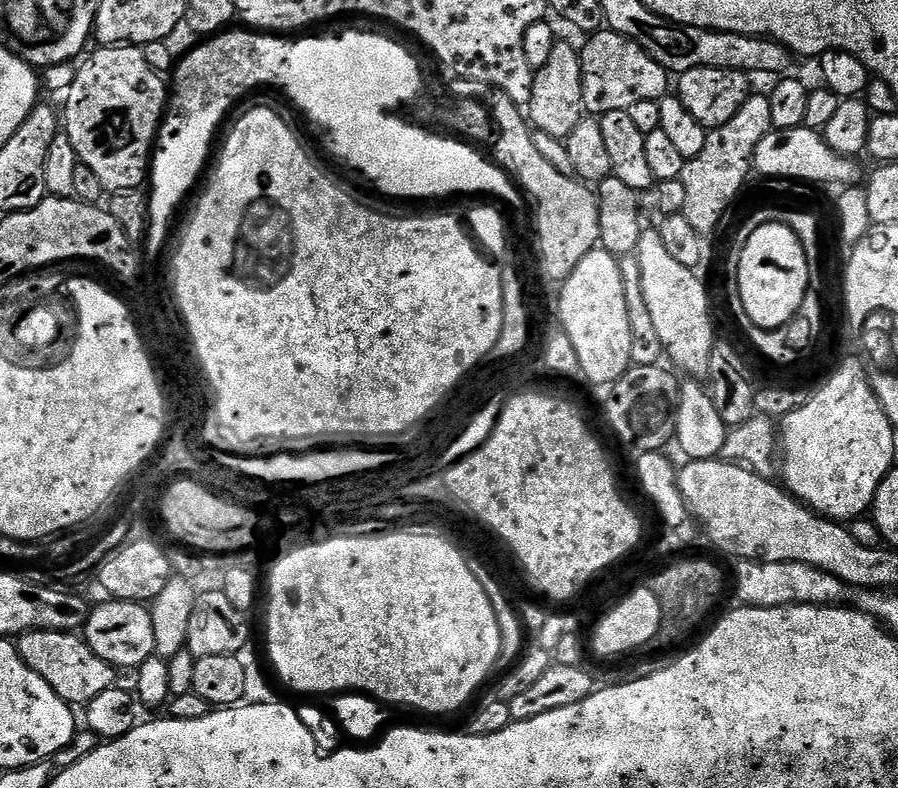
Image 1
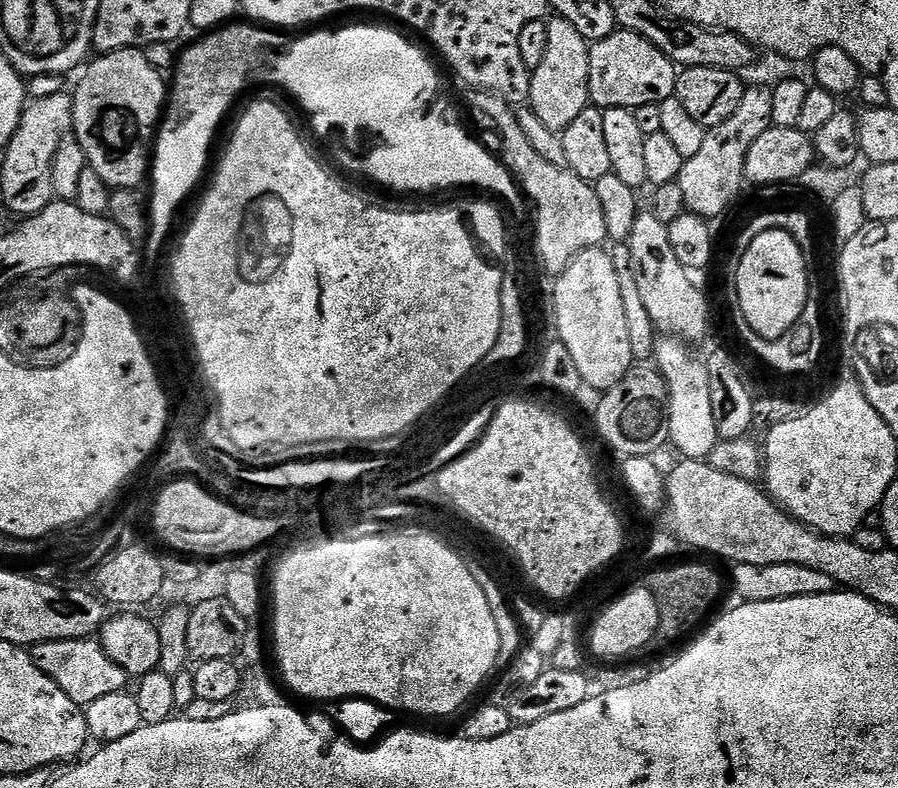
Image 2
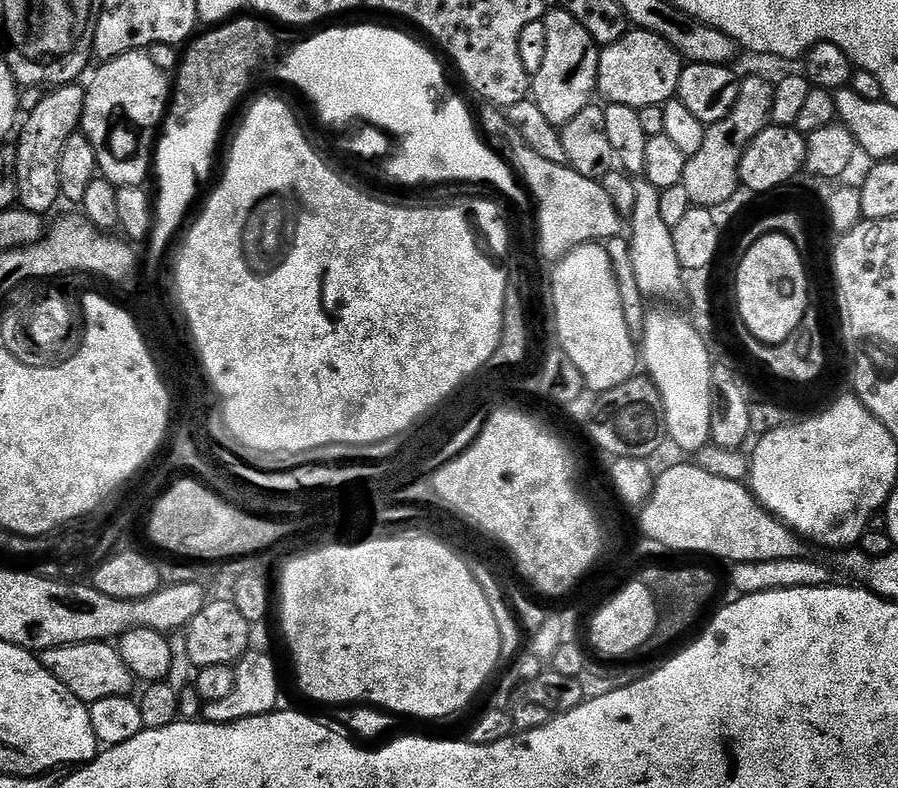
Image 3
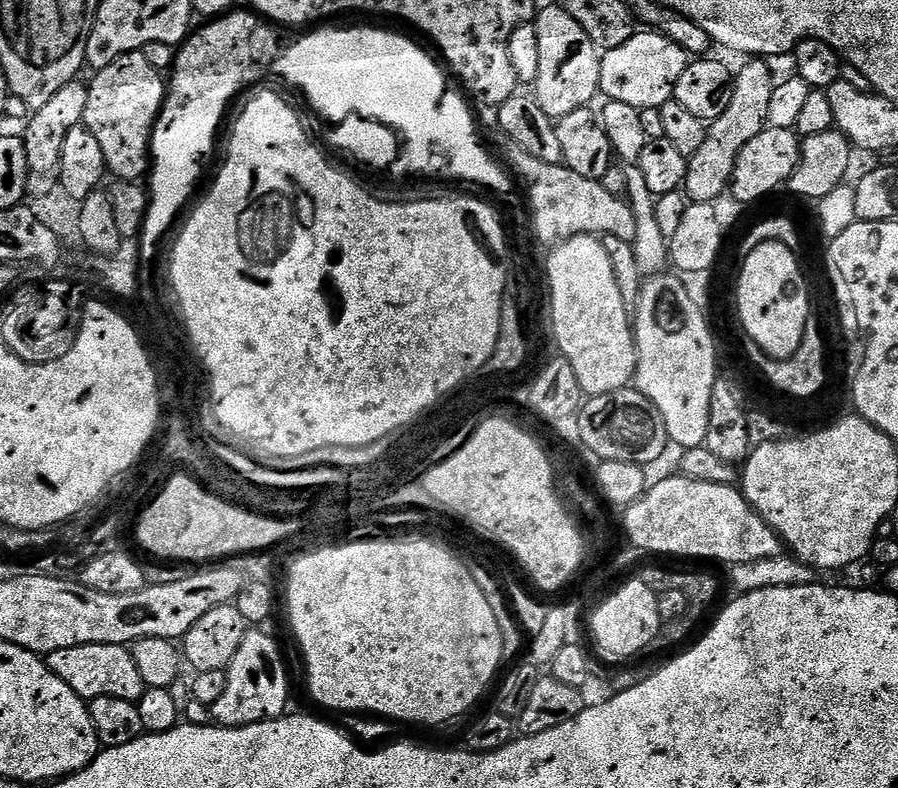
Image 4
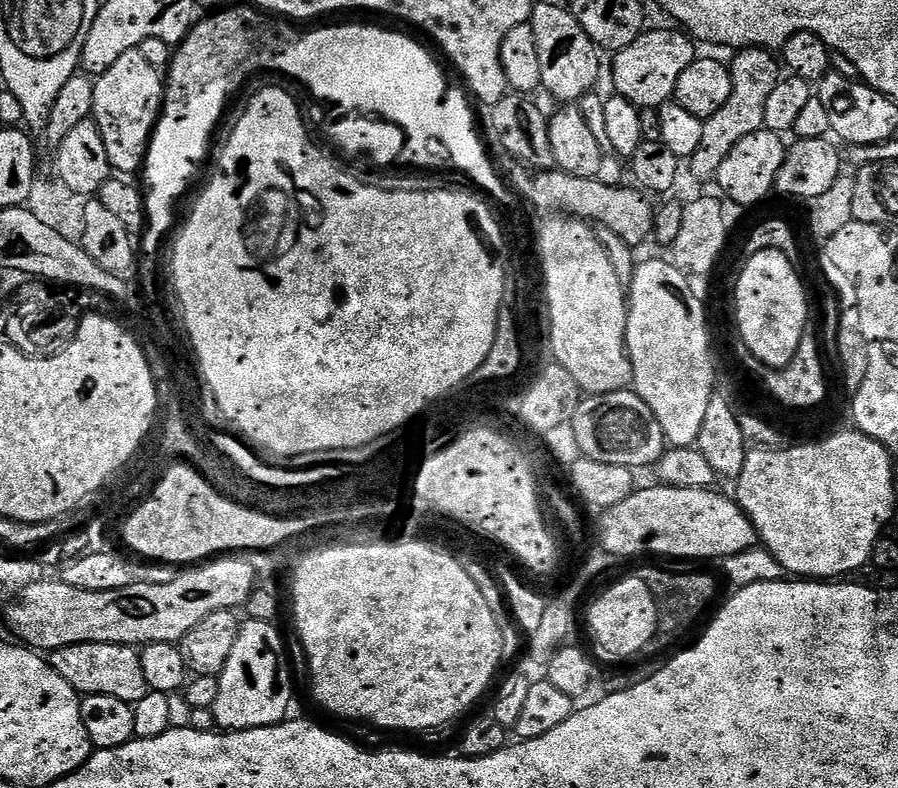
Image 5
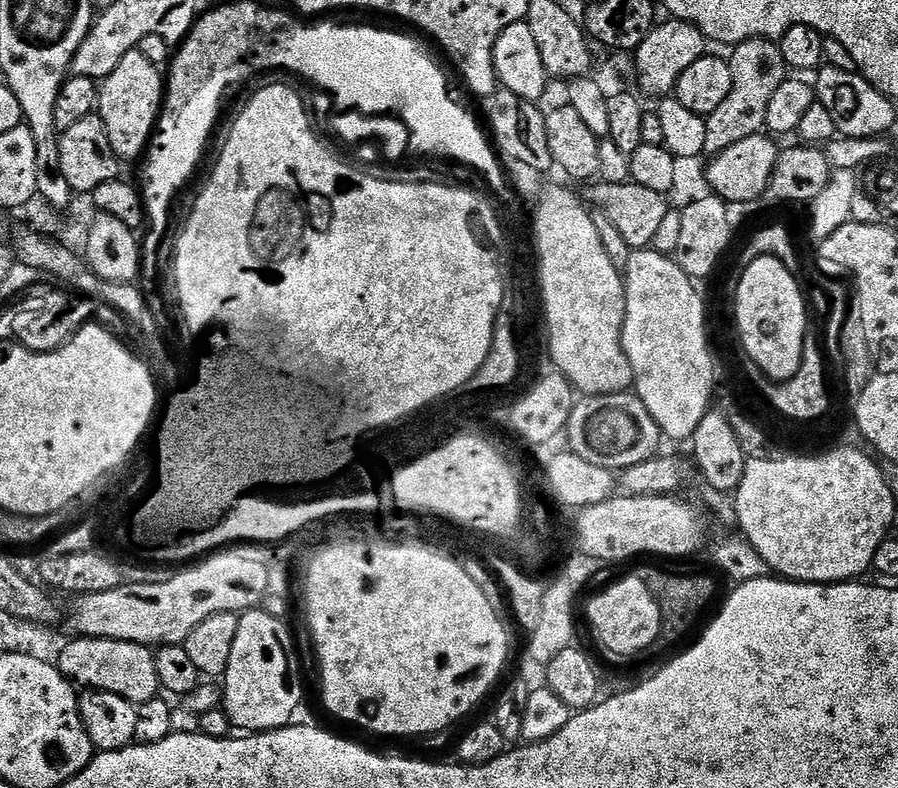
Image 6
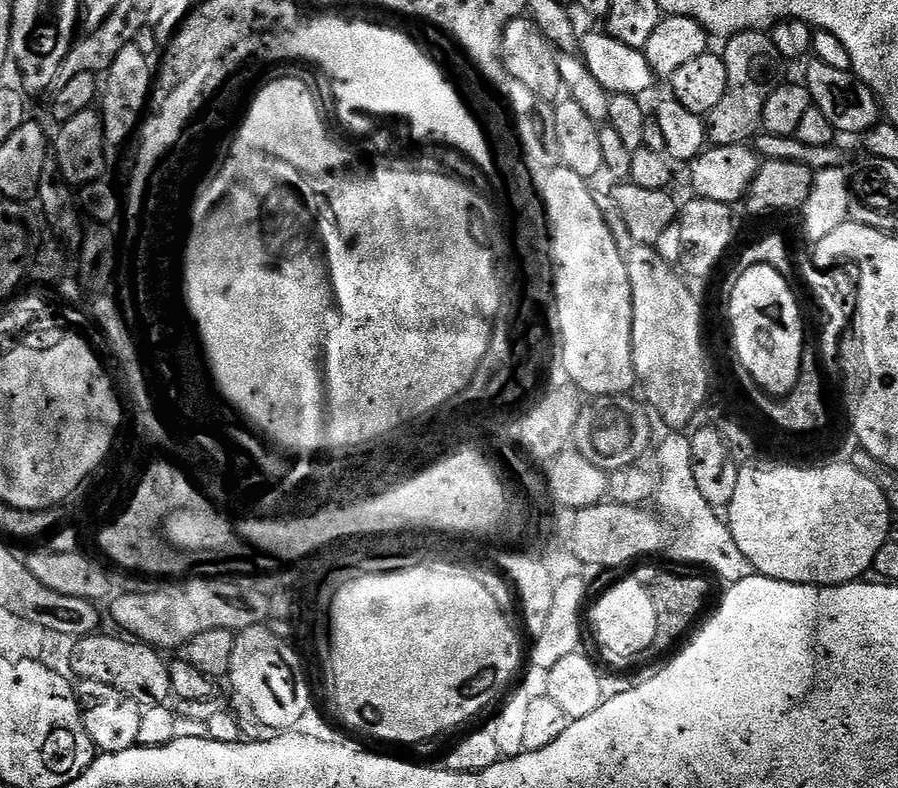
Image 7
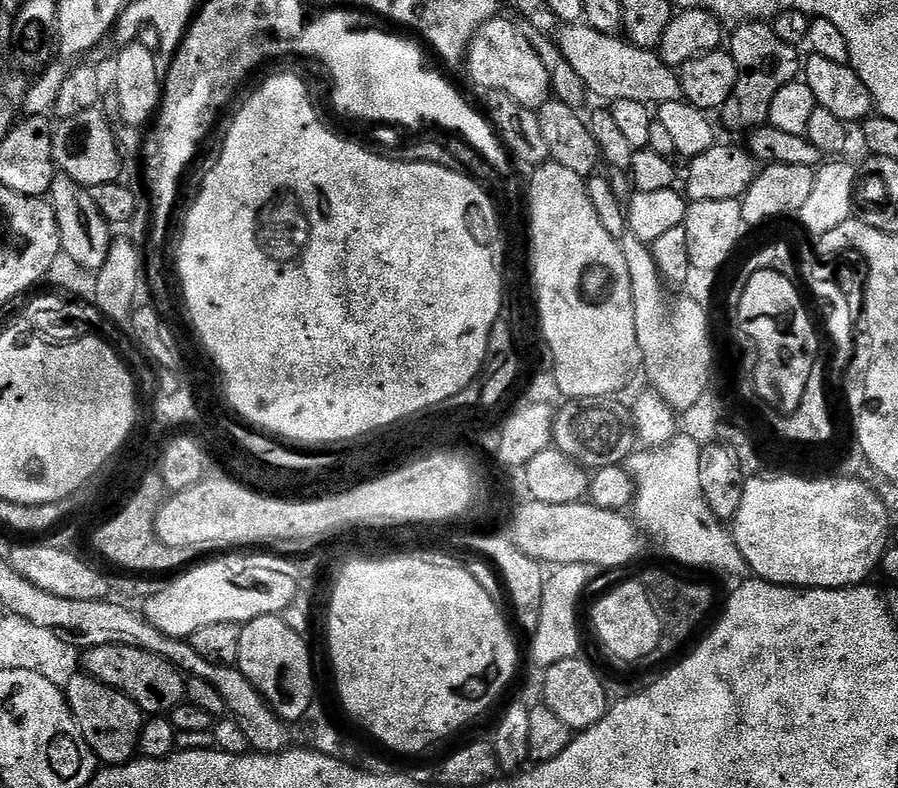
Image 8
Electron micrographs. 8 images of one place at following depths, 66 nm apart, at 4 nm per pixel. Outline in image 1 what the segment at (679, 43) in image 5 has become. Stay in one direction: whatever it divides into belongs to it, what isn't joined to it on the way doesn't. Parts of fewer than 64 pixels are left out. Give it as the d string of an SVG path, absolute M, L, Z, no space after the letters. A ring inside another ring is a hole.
M611 30L593 32L579 49L582 62L582 98L585 113L599 118L607 112L622 110L647 100L663 100L669 95L668 79L670 73L658 61L646 54L630 38Z

